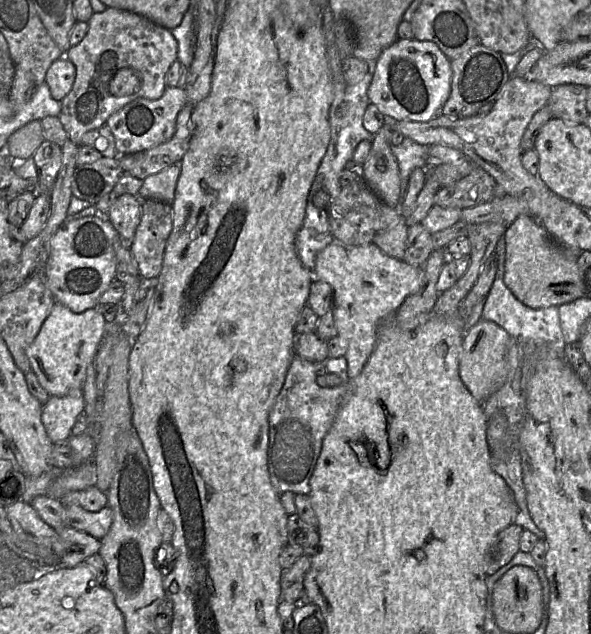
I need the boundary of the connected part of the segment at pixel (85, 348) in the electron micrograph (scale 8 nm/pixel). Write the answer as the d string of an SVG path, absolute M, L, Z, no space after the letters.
M55 302L34 341L26 349L31 369L39 384L50 396L65 396L74 389L82 389L87 367L94 362L98 348L109 325L98 308L74 313Z

